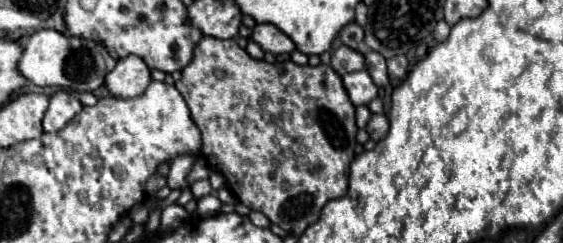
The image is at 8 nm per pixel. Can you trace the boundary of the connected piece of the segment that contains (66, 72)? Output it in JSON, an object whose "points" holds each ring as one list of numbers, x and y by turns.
{"points":[[37,30,29,38,23,40,25,52,19,60,19,70,21,74,37,84,37,86,61,86,69,88,73,92,93,92,105,84,105,76,109,72,107,68,107,58,109,52,101,42,95,40,85,40,81,36,67,36,57,30]]}

